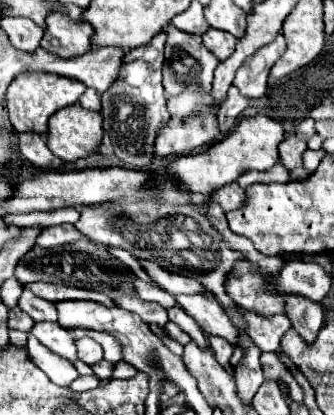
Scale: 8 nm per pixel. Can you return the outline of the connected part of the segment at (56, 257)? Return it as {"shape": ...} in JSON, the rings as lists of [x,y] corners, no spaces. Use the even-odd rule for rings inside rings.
{"shape":[[[82,238],[74,244],[68,246],[58,246],[58,248],[38,248],[30,250],[20,264],[16,266],[16,280],[30,284],[30,282],[58,282],[64,286],[74,286],[74,288],[86,288],[86,290],[98,290],[106,292],[108,296],[116,298],[120,292],[126,296],[134,296],[134,284],[130,284],[130,268],[116,260],[106,244],[92,242],[90,238]]]}

